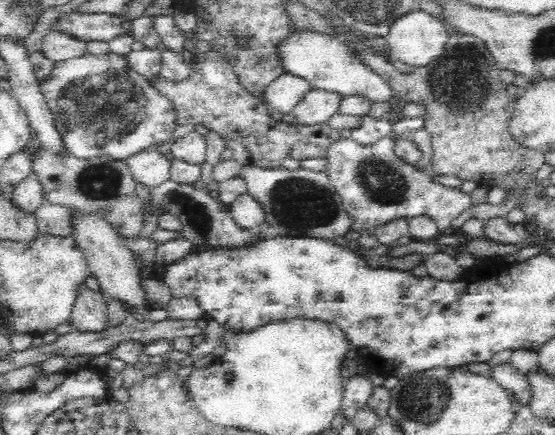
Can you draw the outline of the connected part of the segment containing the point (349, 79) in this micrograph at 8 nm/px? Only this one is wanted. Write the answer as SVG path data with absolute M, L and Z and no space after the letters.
M308 31L292 33L281 44L280 54L285 72L304 78L312 89L330 91L341 97L360 95L368 99L370 105L388 102L394 96L391 86L379 74L356 59L348 47L324 35Z

